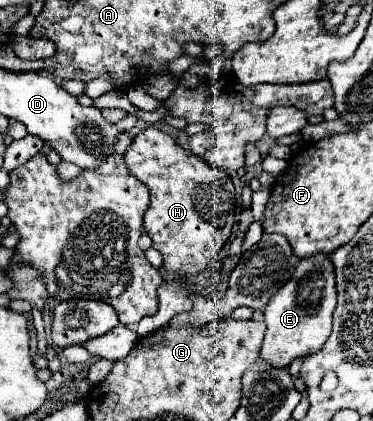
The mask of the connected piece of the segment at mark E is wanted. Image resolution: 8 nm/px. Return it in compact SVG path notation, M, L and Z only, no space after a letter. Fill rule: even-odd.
M313 255L301 259L291 281L285 287L281 287L265 307L267 335L259 351L263 361L277 369L283 369L289 367L299 357L309 357L317 353L321 345L325 345L331 333L335 305L337 305L337 289L331 259L325 255Z

